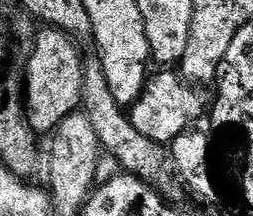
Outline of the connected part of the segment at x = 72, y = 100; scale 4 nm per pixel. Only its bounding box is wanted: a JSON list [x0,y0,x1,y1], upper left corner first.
[25,26,83,133]

